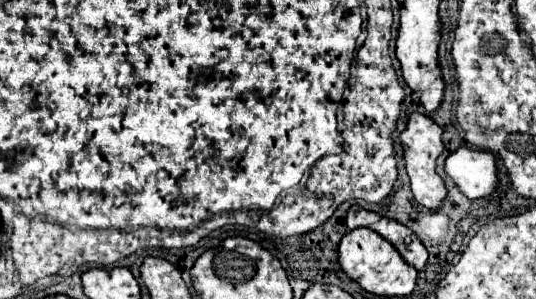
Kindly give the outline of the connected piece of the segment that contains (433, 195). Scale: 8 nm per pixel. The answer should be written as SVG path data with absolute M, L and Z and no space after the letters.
M412 113L408 117L406 129L400 133L400 145L404 151L404 161L406 161L406 171L410 177L410 189L414 199L428 207L428 209L438 209L442 199L446 197L446 187L444 181L436 175L436 157L442 153L442 129L432 121L432 117L424 113Z

